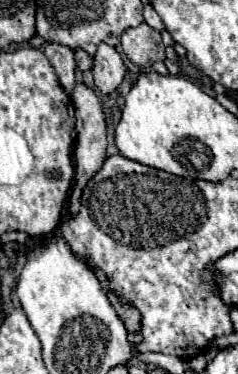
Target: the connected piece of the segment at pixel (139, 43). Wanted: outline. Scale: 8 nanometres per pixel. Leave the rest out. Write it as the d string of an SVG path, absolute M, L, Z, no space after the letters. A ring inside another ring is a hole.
M147 23L125 31L121 37L121 49L131 63L145 69L149 69L155 61L165 61L165 45L161 35Z

